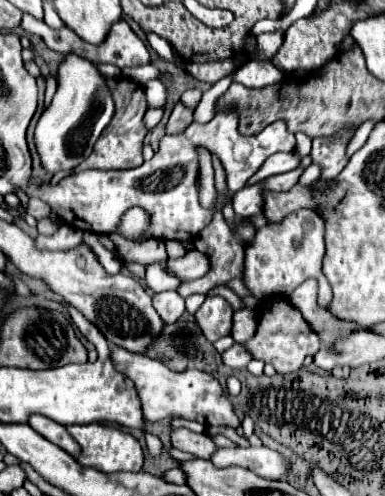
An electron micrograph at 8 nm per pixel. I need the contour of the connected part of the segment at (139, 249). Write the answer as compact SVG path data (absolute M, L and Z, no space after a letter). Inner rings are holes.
M110 234L111 240L117 245L119 254L127 261L147 266L154 262L166 262L168 255L165 243L161 239L151 238L142 243L127 241L119 235Z

